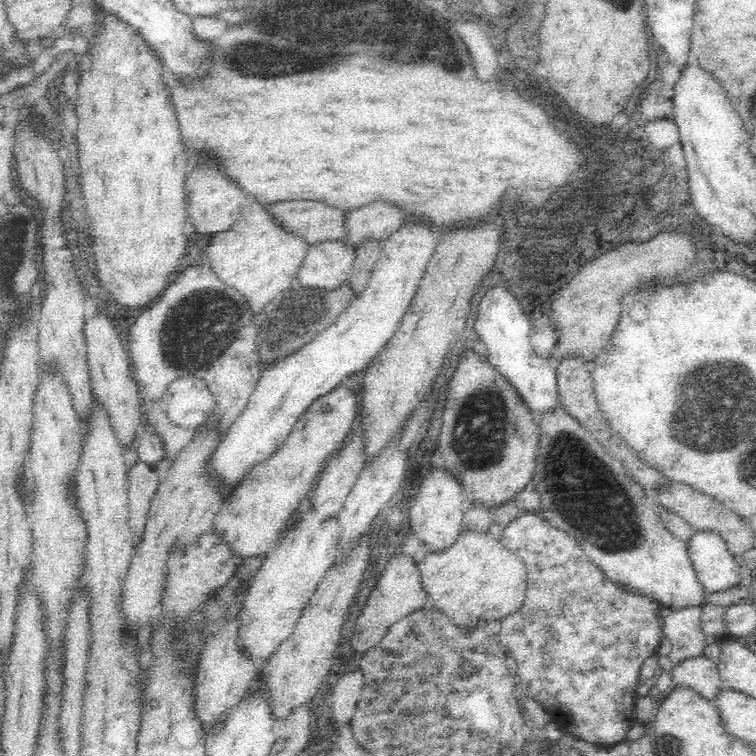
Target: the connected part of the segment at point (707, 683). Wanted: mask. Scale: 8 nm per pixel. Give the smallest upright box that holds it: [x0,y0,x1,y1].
[672,654,727,702]

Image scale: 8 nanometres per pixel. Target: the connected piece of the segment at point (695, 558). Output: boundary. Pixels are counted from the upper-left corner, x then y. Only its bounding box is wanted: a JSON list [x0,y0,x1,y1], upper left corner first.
[686,531,743,592]

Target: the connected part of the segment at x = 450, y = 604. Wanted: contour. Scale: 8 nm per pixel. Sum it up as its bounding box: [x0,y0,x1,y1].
[418,532,527,631]

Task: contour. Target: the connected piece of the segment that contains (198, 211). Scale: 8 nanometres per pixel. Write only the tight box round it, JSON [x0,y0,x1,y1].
[185,166,244,234]

